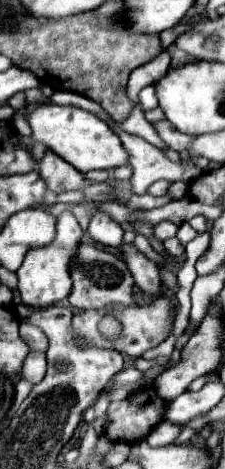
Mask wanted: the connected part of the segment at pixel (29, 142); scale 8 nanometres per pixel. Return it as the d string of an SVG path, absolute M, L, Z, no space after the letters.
M46 101L46 103L36 105L30 111L28 123L32 127L32 135L20 137L20 143L24 147L32 147L34 143L44 143L46 149L60 155L80 173L88 173L92 169L112 169L112 167L126 165L128 161L128 153L124 151L118 135L112 133L112 129L104 121L100 121L96 115L84 109L78 109L72 105L56 105L56 103Z

